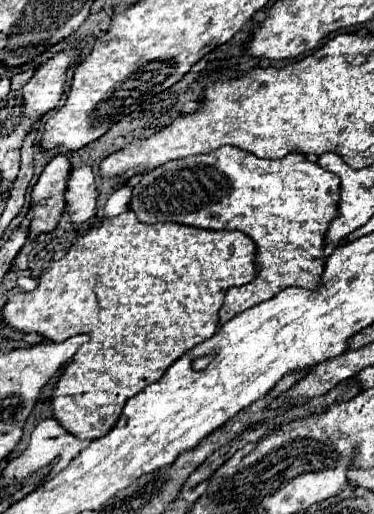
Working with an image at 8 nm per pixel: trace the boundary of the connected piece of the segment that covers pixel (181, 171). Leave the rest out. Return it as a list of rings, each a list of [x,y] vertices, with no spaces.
[[[223,146],[205,156],[189,156],[181,160],[167,162],[149,174],[141,176],[139,184],[133,190],[131,210],[137,214],[139,222],[177,222],[195,228],[213,228],[213,230],[241,230],[257,244],[257,266],[259,274],[251,284],[231,288],[225,296],[225,304],[219,312],[219,322],[225,324],[233,316],[251,306],[257,306],[283,288],[299,286],[317,290],[321,286],[321,274],[325,270],[325,232],[329,230],[331,220],[339,216],[339,176],[323,170],[319,164],[305,160],[305,156],[291,152],[281,160],[263,160],[245,150]]]

